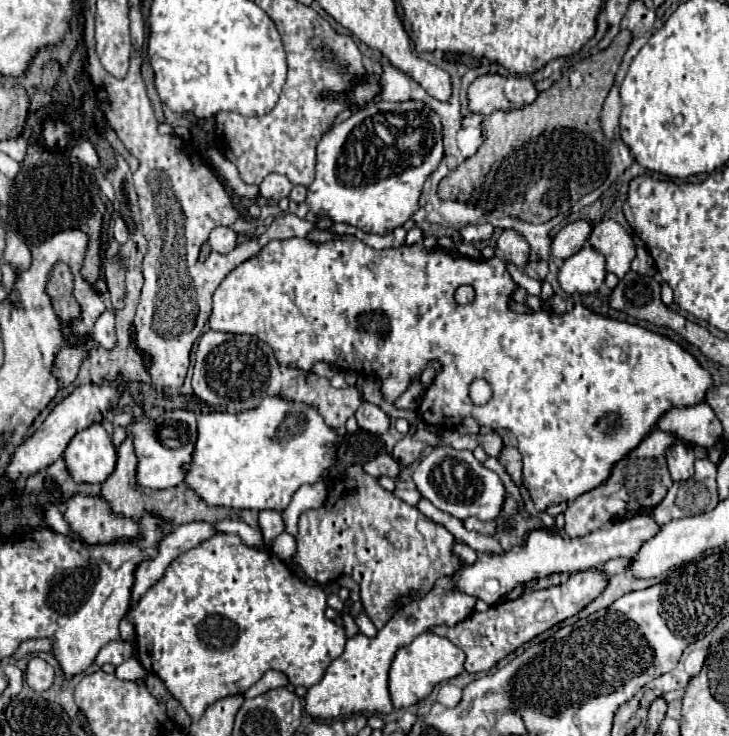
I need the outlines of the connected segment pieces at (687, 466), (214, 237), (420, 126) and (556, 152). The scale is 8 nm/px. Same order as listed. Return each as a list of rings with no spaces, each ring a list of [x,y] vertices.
[[[676,442],[666,450],[666,462],[668,470],[674,482],[686,482],[690,476],[694,476],[694,448],[686,442]]]
[[[214,228],[210,232],[210,248],[220,254],[228,254],[236,248],[236,232],[232,228]]]
[[[376,102],[348,120],[332,126],[318,144],[316,178],[308,188],[306,204],[316,216],[328,216],[334,222],[346,222],[366,234],[384,236],[394,228],[404,226],[406,220],[420,208],[420,192],[426,178],[440,166],[444,158],[444,136],[440,116],[424,102]]]
[[[622,30],[614,42],[604,50],[598,52],[598,56],[592,56],[588,60],[582,60],[574,66],[584,78],[584,82],[572,90],[568,84],[568,78],[562,78],[560,82],[554,82],[552,88],[540,92],[540,96],[520,108],[520,110],[506,110],[506,112],[494,112],[484,118],[484,144],[480,150],[464,160],[456,170],[452,170],[438,188],[438,194],[442,200],[458,200],[458,202],[472,202],[482,206],[488,212],[504,212],[510,216],[516,216],[520,220],[532,222],[532,218],[542,224],[552,220],[560,212],[568,212],[582,196],[602,186],[608,174],[608,150],[610,142],[606,140],[602,126],[600,126],[600,112],[602,104],[614,86],[614,78],[620,66],[622,56],[626,54],[628,44],[632,42],[632,34],[628,30]]]

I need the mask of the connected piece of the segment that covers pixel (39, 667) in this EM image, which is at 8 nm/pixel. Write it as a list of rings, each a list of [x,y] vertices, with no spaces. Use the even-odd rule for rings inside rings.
[[[32,656],[28,660],[28,668],[26,668],[26,682],[36,692],[48,690],[54,682],[54,668],[44,658]]]

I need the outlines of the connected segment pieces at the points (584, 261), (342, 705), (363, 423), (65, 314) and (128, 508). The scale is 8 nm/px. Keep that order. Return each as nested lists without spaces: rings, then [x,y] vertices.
[[[584,246],[574,256],[566,258],[560,272],[558,282],[566,294],[594,294],[606,278],[604,256],[596,252],[592,246]]]
[[[442,578],[434,584],[434,588],[420,600],[406,604],[398,610],[382,630],[378,630],[376,638],[366,638],[362,634],[350,638],[346,642],[346,650],[342,656],[330,662],[322,680],[308,688],[304,696],[304,708],[314,720],[330,720],[338,716],[350,716],[358,712],[374,712],[374,714],[390,714],[394,710],[390,694],[388,694],[388,670],[392,658],[398,648],[410,644],[416,636],[430,630],[432,626],[446,624],[454,626],[460,620],[468,618],[474,610],[476,598],[464,592],[454,590],[454,580]]]
[[[362,402],[354,416],[358,420],[358,426],[366,432],[372,432],[372,434],[384,434],[390,426],[388,414],[370,402]]]
[[[58,262],[54,268],[52,268],[52,274],[50,274],[50,280],[48,280],[48,294],[52,298],[52,304],[54,304],[54,310],[56,314],[66,322],[70,322],[72,318],[78,316],[80,312],[80,306],[74,302],[70,302],[70,268],[62,262]]]
[[[126,438],[122,442],[122,446],[118,448],[118,460],[116,460],[116,468],[114,472],[108,476],[108,480],[102,484],[102,500],[106,500],[112,508],[112,512],[116,516],[130,516],[134,522],[138,522],[142,516],[152,514],[162,518],[166,524],[170,526],[180,526],[186,522],[220,522],[226,518],[226,508],[214,508],[214,506],[206,506],[192,490],[188,490],[186,486],[176,486],[176,488],[168,488],[168,490],[150,490],[150,488],[140,488],[134,482],[134,470],[136,470],[136,456],[134,456],[134,448],[132,448],[132,440]]]

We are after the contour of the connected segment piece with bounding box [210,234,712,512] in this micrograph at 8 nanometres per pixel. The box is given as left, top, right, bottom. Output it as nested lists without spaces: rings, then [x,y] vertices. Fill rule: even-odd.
[[[342,234],[336,240],[328,240],[324,244],[316,244],[316,242],[308,242],[306,238],[290,238],[290,240],[272,240],[258,256],[242,262],[238,268],[234,268],[224,282],[216,288],[214,292],[214,308],[210,314],[210,328],[218,330],[218,332],[230,332],[230,334],[248,334],[248,336],[256,336],[260,340],[264,340],[272,350],[274,356],[280,364],[290,366],[290,368],[298,368],[298,370],[312,370],[312,366],[316,362],[326,362],[330,366],[334,366],[340,372],[354,372],[354,374],[374,374],[380,378],[382,382],[382,396],[388,402],[398,400],[414,380],[420,378],[420,374],[426,370],[426,366],[430,362],[440,362],[440,370],[436,372],[430,388],[426,390],[424,396],[424,410],[418,410],[420,418],[430,424],[430,426],[438,426],[444,430],[454,430],[464,418],[472,416],[478,426],[486,426],[492,430],[500,430],[506,428],[510,430],[516,440],[518,440],[518,450],[524,456],[524,484],[530,492],[530,498],[534,502],[534,506],[544,512],[550,504],[560,504],[564,500],[572,500],[582,496],[584,492],[596,488],[598,484],[602,484],[608,476],[610,476],[610,468],[622,458],[626,456],[632,448],[636,448],[640,444],[640,440],[654,428],[654,424],[658,422],[658,416],[662,416],[662,412],[670,410],[672,406],[690,406],[690,404],[698,404],[704,400],[704,394],[708,388],[712,388],[712,378],[710,374],[698,366],[698,362],[694,360],[694,356],[690,356],[688,352],[684,352],[676,342],[656,334],[656,332],[648,332],[636,324],[626,324],[626,322],[616,322],[612,318],[604,318],[598,316],[590,310],[586,310],[582,304],[576,304],[570,312],[566,314],[550,314],[550,312],[534,312],[534,314],[516,314],[510,310],[510,300],[512,300],[512,288],[500,288],[496,286],[496,268],[504,268],[502,258],[494,256],[490,260],[474,260],[468,256],[460,256],[458,252],[446,252],[444,248],[432,248],[432,250],[424,250],[420,244],[404,244],[400,248],[386,248],[386,250],[374,250],[368,244],[364,244],[360,238],[350,236],[350,234]],[[462,284],[470,284],[476,290],[476,298],[472,304],[460,306],[454,300],[454,292],[462,286]],[[476,378],[484,378],[490,386],[492,386],[492,398],[484,404],[484,406],[476,406],[470,400],[468,388]]]

